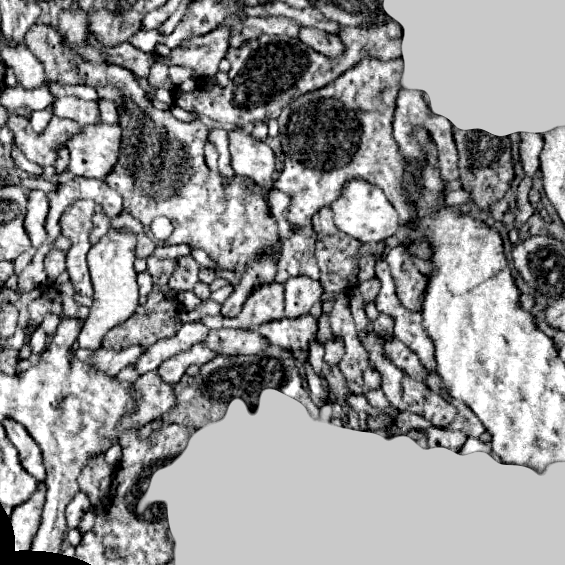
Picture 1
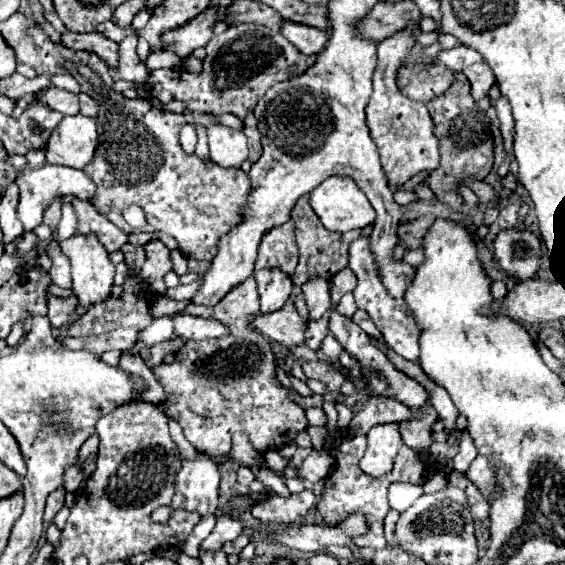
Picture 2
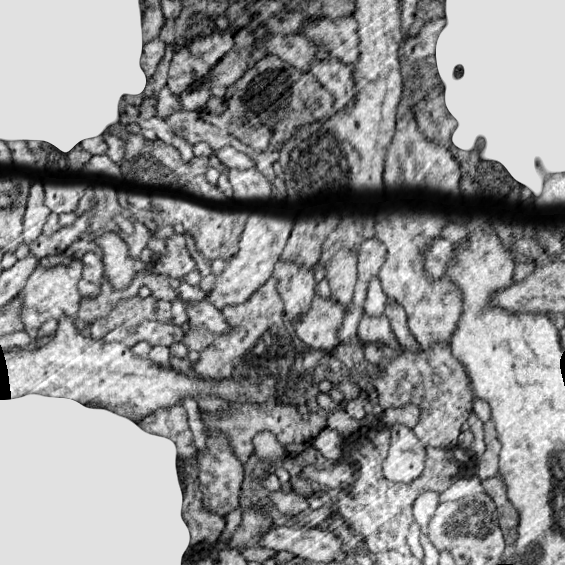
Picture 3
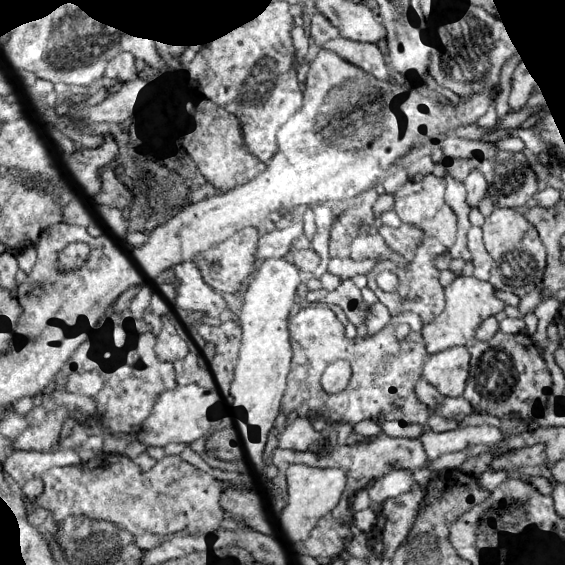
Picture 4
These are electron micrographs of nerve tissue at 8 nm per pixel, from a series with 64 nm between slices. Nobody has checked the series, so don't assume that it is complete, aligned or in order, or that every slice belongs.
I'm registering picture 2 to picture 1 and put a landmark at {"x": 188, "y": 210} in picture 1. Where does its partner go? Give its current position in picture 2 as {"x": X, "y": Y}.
{"x": 163, "y": 198}

